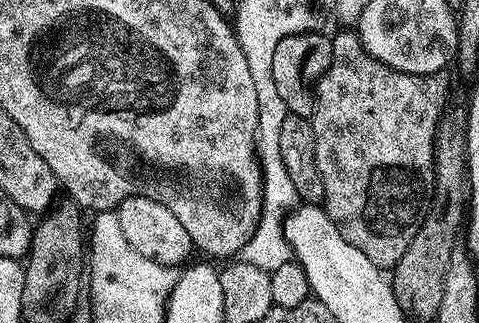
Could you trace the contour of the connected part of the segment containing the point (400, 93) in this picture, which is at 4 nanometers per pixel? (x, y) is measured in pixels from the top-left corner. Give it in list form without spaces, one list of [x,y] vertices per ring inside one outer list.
[[[341,30],[330,37],[332,43],[332,63],[328,63],[328,71],[319,79],[314,86],[314,114],[309,121],[312,131],[315,132],[315,159],[316,167],[319,169],[320,177],[323,179],[324,195],[323,202],[326,214],[336,223],[340,235],[352,243],[352,247],[364,251],[372,263],[376,263],[379,269],[386,271],[397,265],[400,255],[408,251],[408,243],[416,239],[416,231],[420,231],[422,221],[426,218],[426,210],[432,200],[434,191],[434,140],[438,124],[442,121],[442,113],[445,111],[450,93],[450,81],[445,72],[425,73],[401,73],[392,67],[376,60],[364,47],[364,43],[358,38],[357,32]]]

